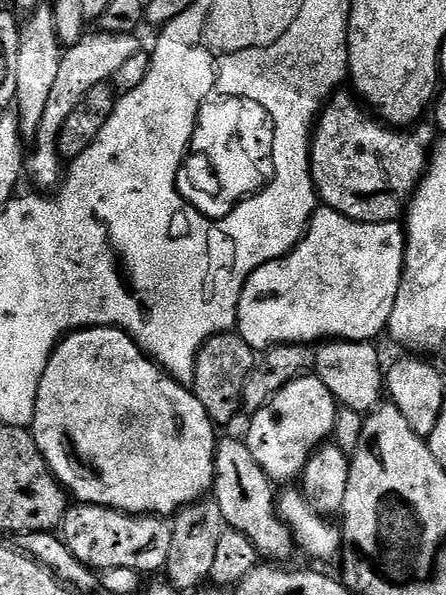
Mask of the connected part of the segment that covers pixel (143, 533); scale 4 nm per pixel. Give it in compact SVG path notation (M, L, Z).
M76 503L64 513L62 536L74 559L93 571L130 567L141 575L148 575L167 566L172 526L165 518L155 515L123 513L101 505Z

